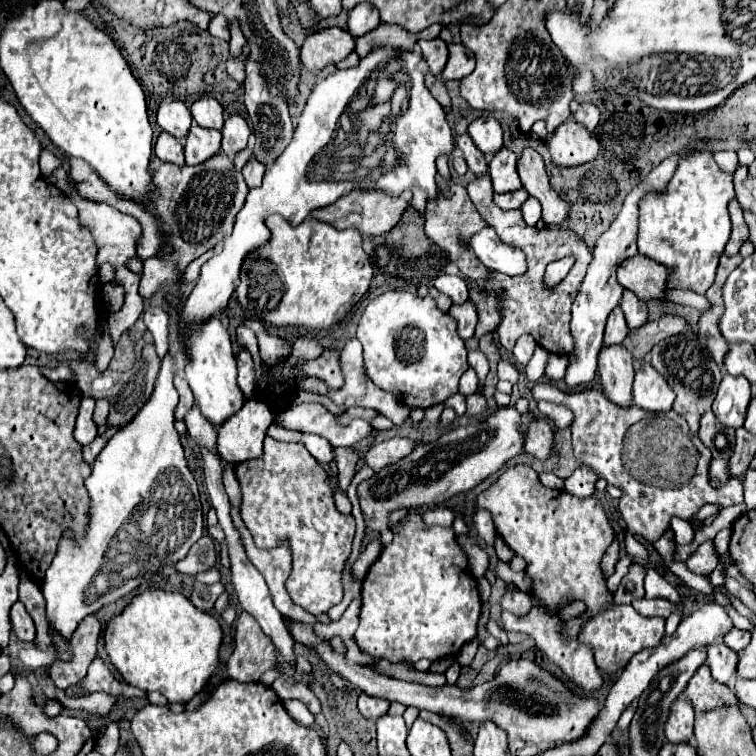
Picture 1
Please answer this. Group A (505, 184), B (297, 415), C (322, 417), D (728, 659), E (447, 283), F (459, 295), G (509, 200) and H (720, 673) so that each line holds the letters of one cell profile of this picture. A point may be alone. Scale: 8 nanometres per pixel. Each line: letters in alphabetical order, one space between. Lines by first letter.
A
B C
D H
E F
G

